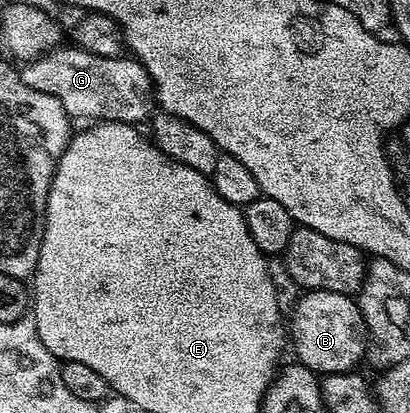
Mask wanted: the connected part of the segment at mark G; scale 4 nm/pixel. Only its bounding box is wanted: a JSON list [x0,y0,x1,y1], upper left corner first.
[20,46,156,126]

